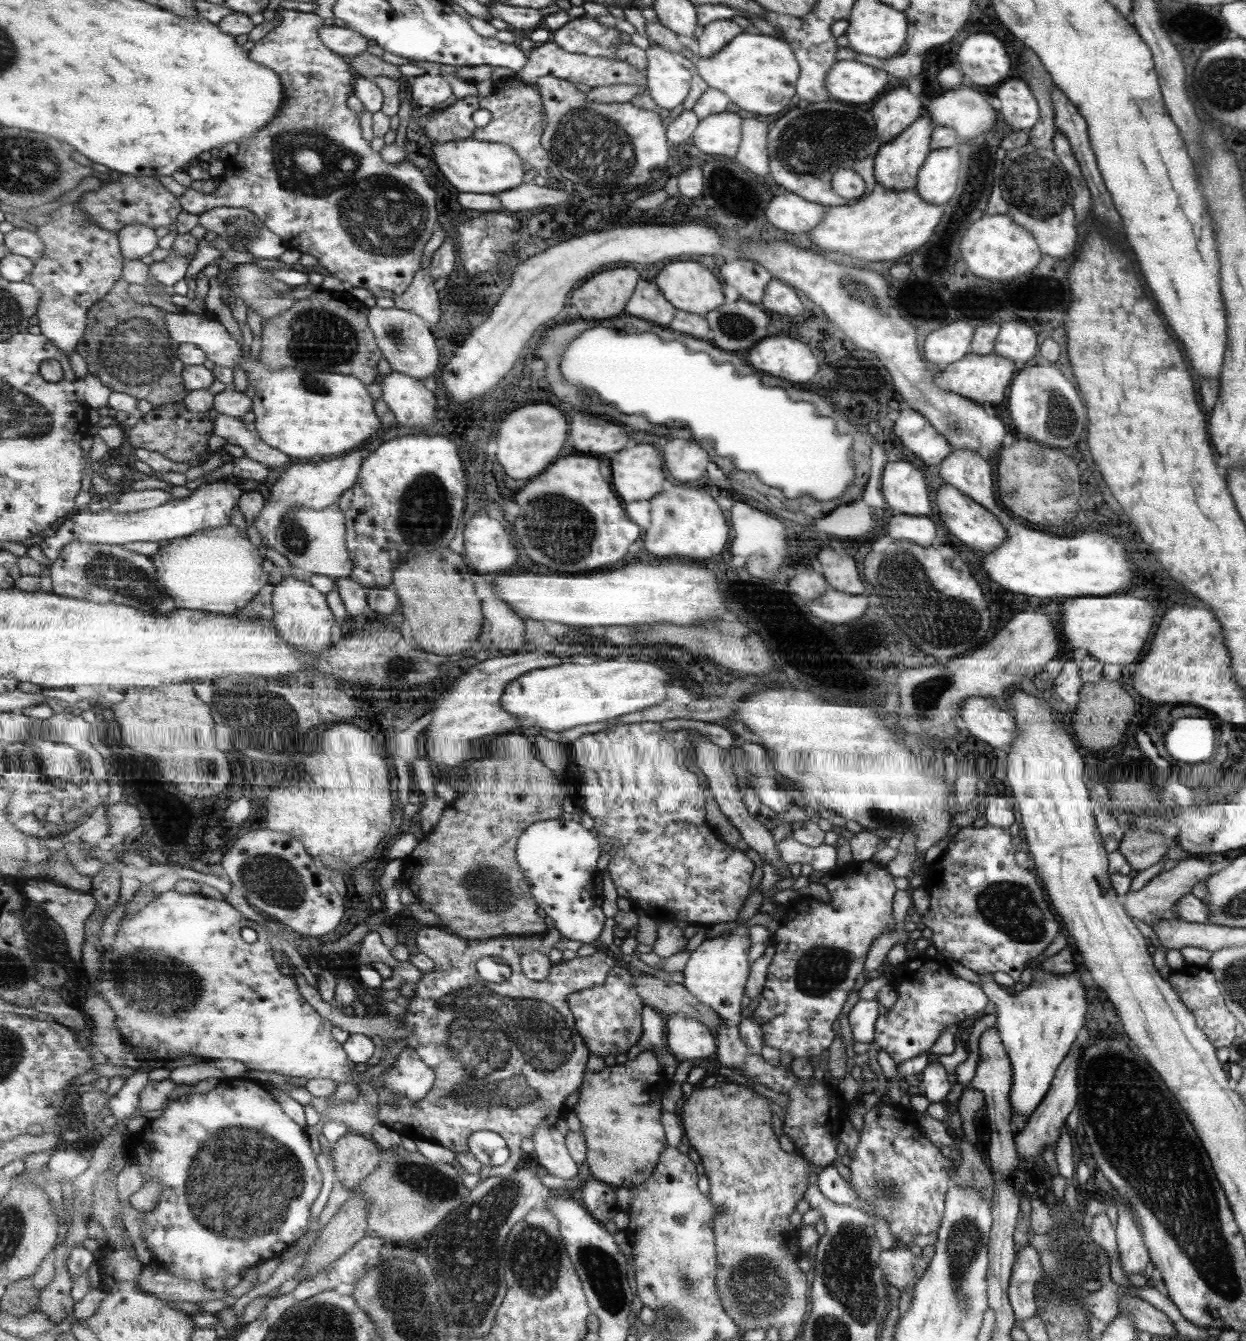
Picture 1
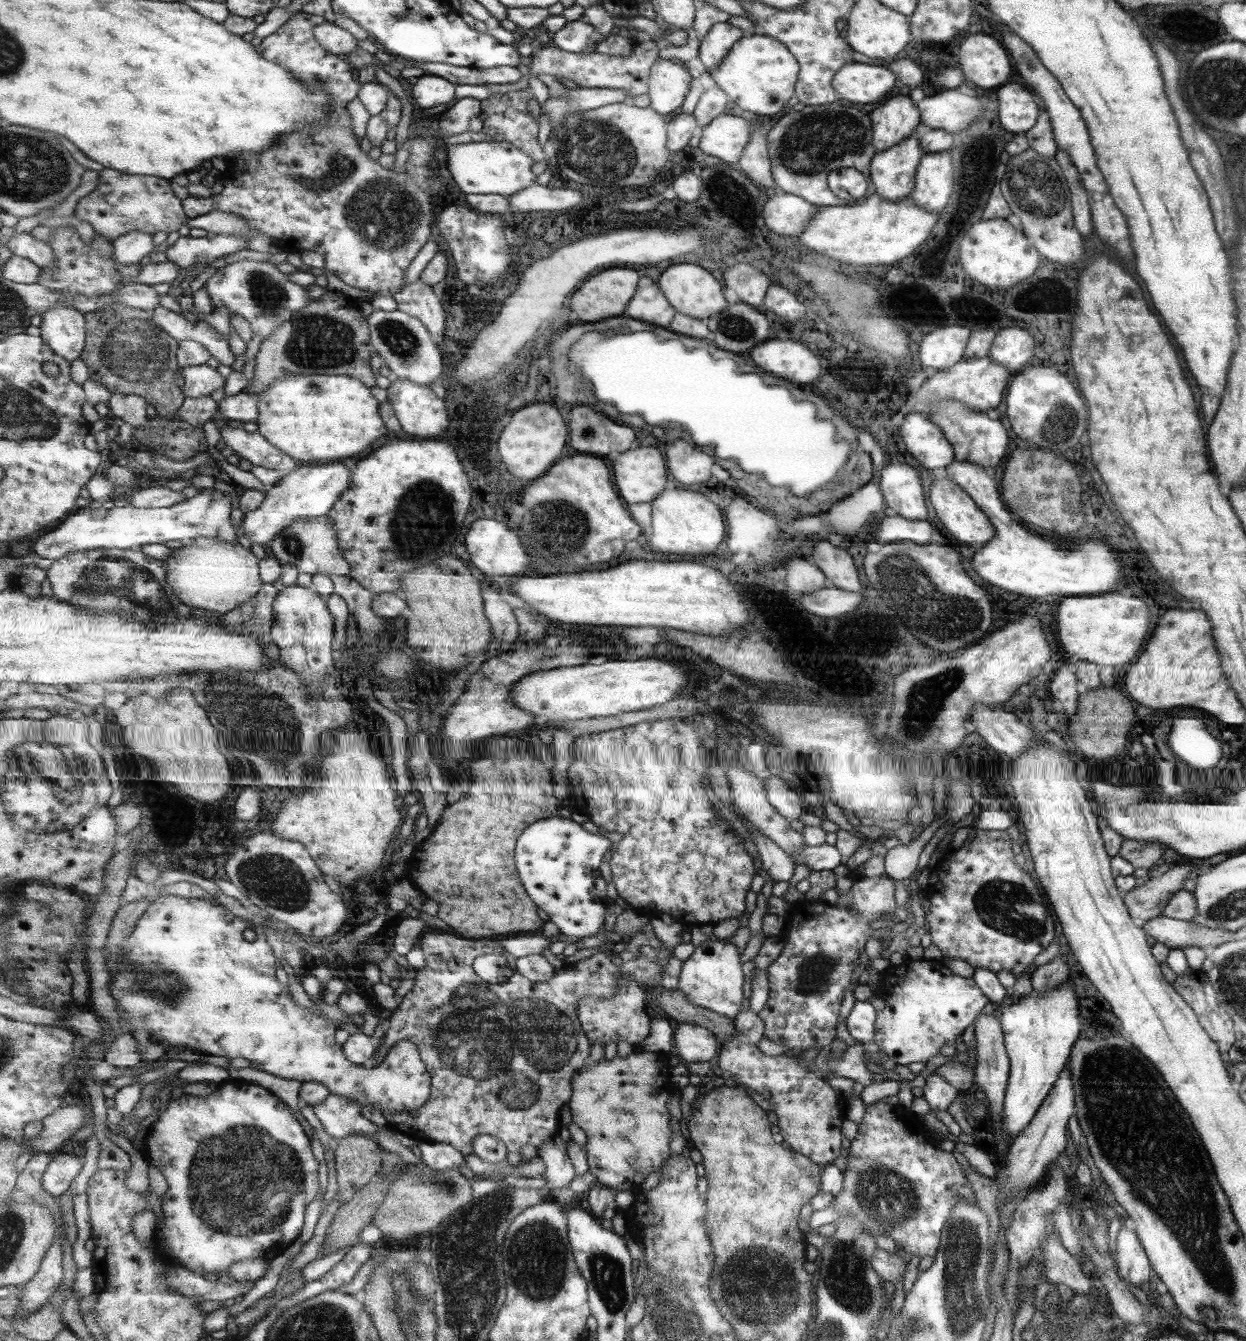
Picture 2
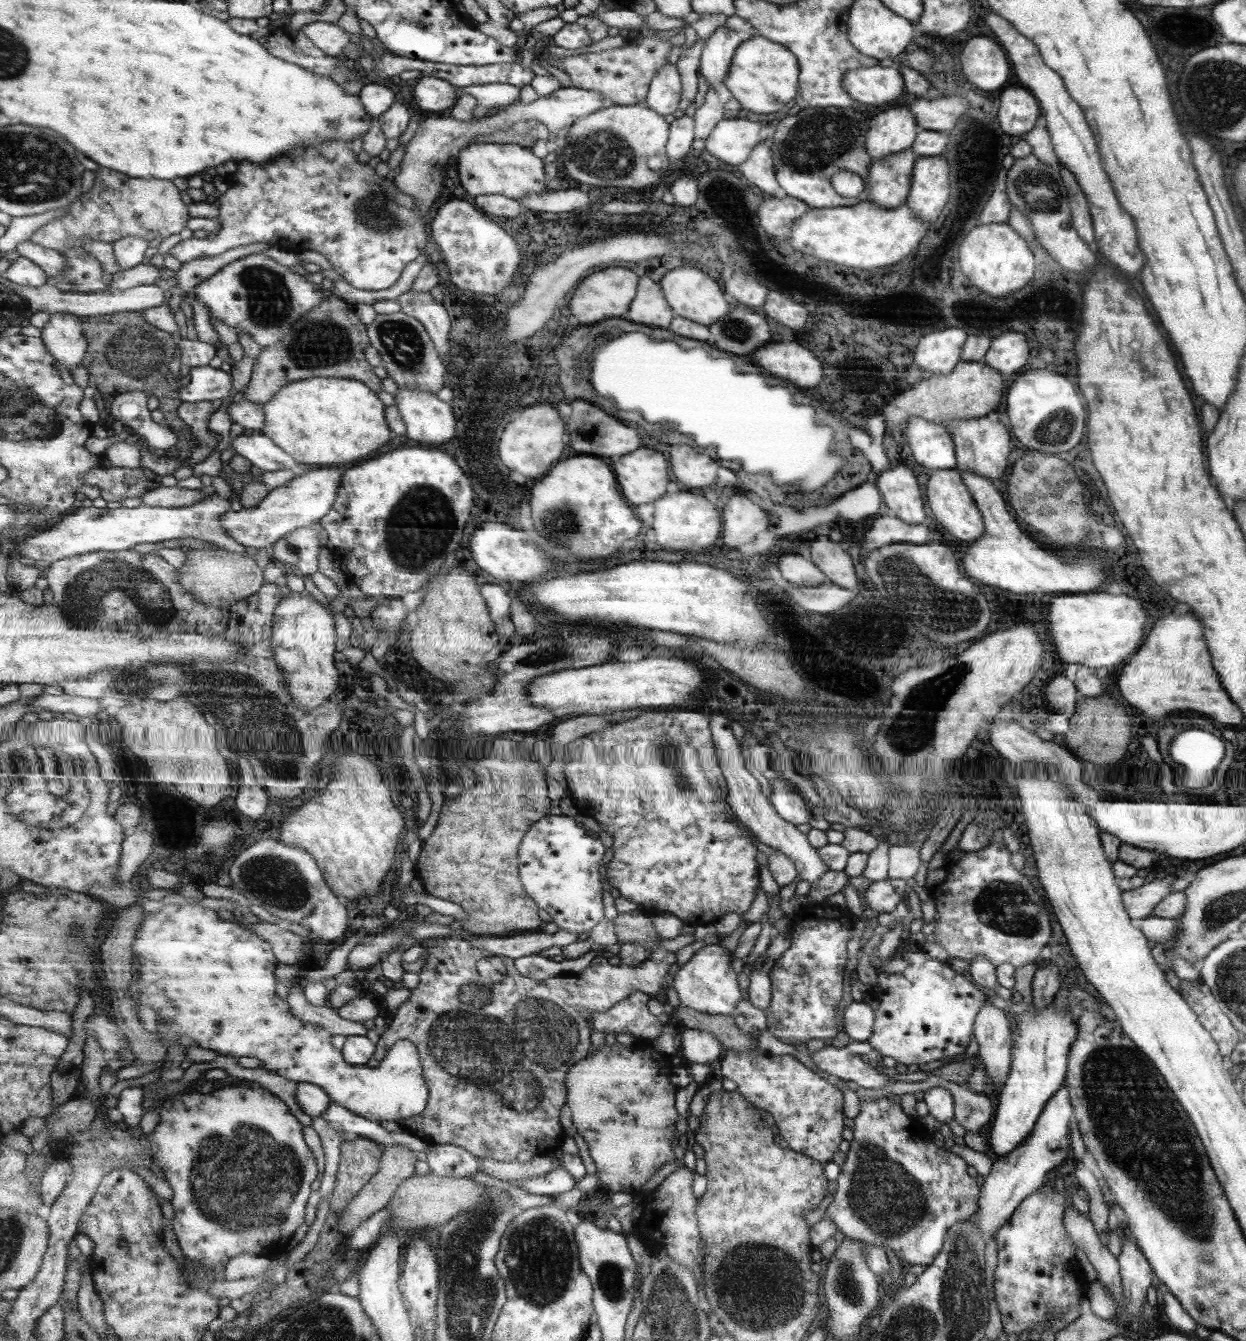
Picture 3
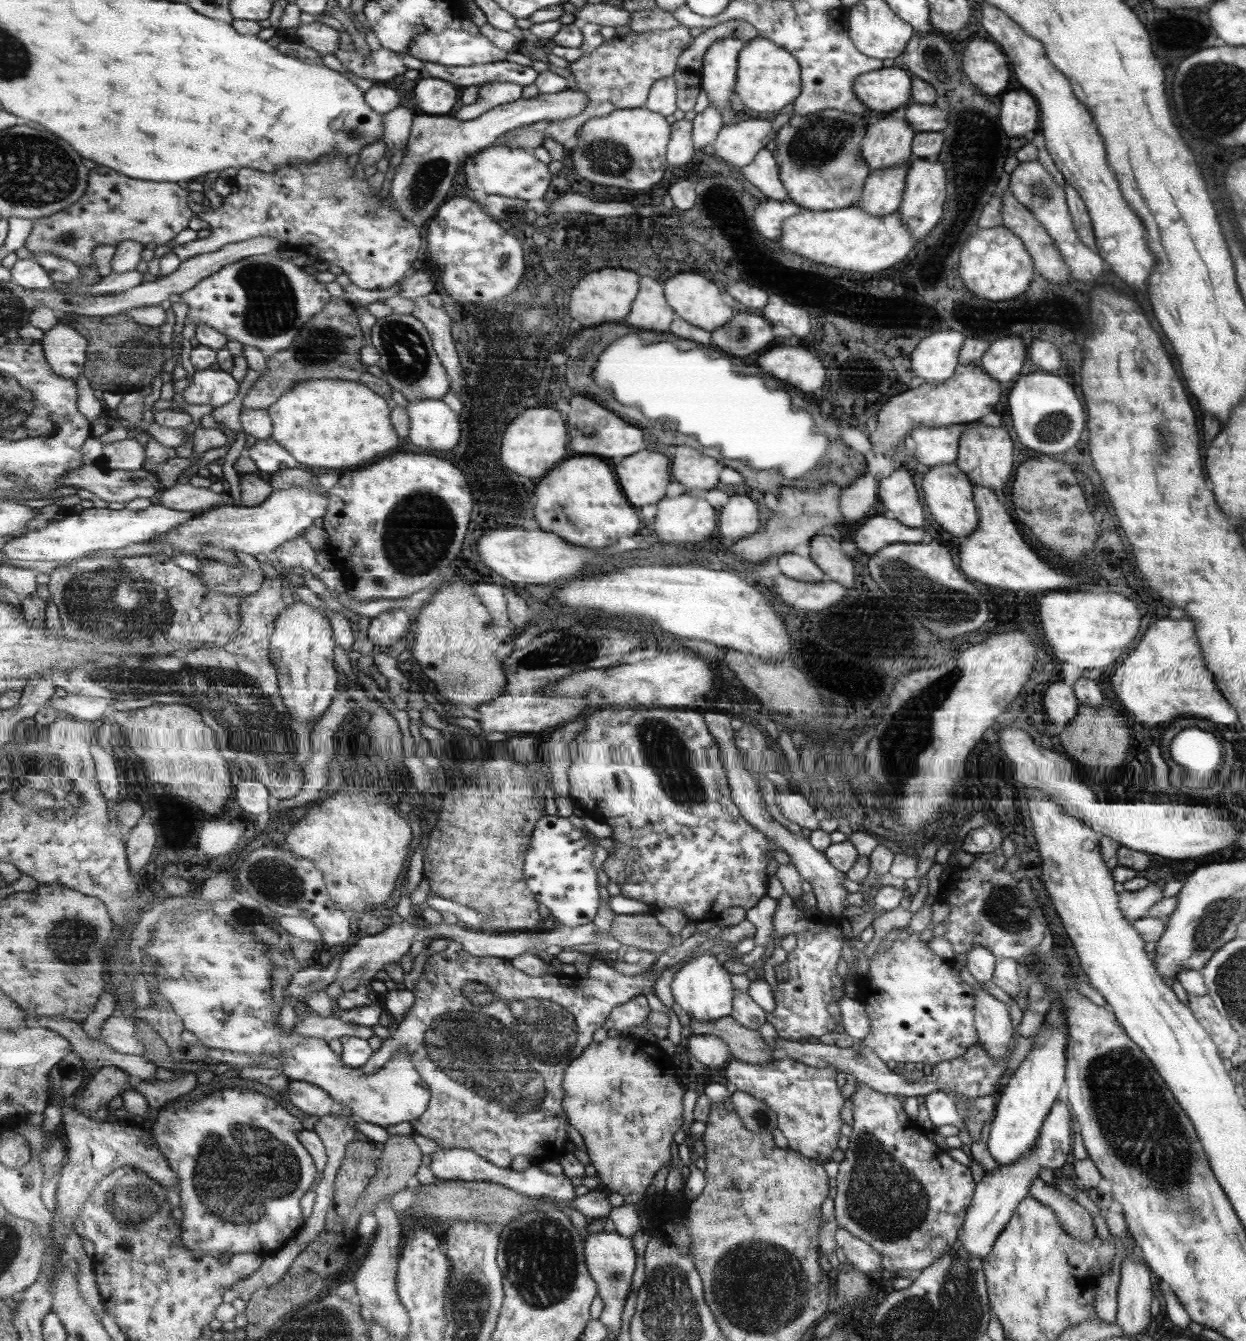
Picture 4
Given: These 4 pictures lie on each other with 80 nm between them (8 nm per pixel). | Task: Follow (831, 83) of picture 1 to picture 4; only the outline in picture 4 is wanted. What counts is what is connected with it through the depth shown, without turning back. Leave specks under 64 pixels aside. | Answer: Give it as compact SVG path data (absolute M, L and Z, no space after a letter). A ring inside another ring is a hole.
M883 67L864 72L855 78L853 91L875 116L899 113L910 103L909 73L897 67Z

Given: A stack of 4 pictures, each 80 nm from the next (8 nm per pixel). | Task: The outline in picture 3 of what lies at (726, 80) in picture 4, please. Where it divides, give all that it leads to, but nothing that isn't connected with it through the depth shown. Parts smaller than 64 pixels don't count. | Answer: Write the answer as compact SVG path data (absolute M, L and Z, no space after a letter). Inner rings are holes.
M723 25L715 28L708 38L703 40L699 54L700 74L710 82L723 82L735 49L747 39L742 32L725 28Z

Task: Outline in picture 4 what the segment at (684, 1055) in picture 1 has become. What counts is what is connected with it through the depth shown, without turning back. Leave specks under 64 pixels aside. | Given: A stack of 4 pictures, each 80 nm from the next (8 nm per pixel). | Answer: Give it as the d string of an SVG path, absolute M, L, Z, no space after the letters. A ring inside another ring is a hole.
M710 1034L688 1036L685 1050L697 1062L710 1069L722 1070L726 1062L731 1059L726 1043Z

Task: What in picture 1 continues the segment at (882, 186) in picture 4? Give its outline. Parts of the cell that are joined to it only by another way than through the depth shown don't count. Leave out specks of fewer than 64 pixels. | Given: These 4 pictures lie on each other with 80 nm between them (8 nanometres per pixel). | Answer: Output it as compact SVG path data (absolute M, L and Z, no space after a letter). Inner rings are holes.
M924 107L922 114L913 124L903 129L893 140L881 145L874 158L874 178L877 184L894 191L911 189L917 185L917 173L930 154L930 136L934 125Z

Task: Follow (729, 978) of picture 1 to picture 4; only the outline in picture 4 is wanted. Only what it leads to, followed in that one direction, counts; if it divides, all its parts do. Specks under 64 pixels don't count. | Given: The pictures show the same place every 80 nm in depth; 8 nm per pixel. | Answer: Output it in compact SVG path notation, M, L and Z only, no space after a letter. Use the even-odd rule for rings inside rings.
M713 949L703 951L698 957L686 963L679 969L672 986L677 1004L687 1016L701 1022L715 1022L730 1016L733 1007L733 986L729 982L729 974L715 962Z

